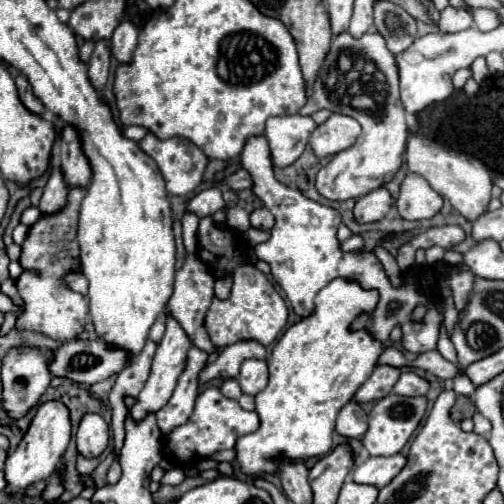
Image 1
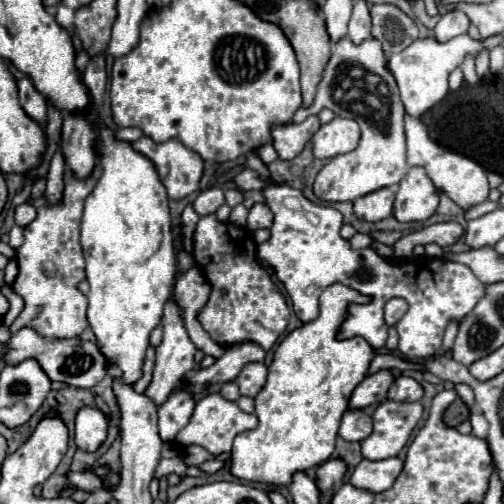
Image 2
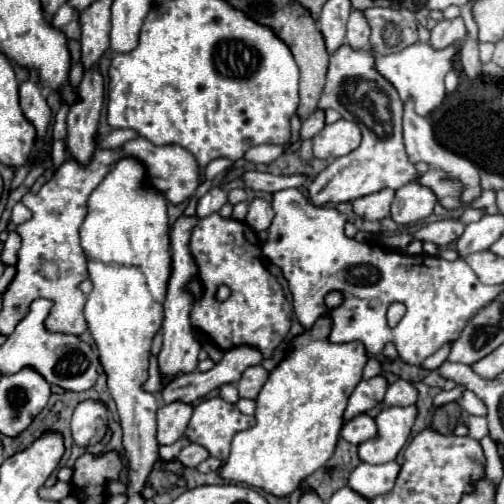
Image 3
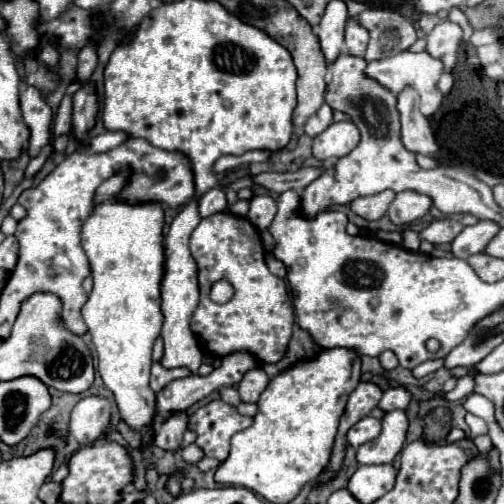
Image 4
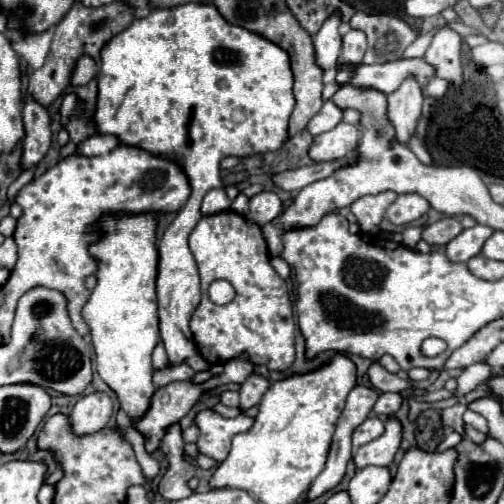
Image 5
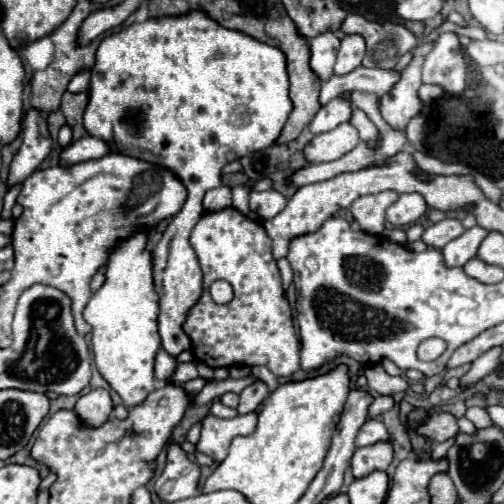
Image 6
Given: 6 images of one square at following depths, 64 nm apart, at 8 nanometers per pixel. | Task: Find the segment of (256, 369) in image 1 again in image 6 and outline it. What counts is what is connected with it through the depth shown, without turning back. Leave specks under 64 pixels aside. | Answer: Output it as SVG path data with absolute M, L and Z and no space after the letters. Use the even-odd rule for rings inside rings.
M258 380L258 382L254 382L252 386L248 386L248 388L244 388L242 392L240 392L240 404L238 404L238 414L250 414L250 412L254 412L266 398L268 398L268 388L266 388L266 384L262 382L262 380Z

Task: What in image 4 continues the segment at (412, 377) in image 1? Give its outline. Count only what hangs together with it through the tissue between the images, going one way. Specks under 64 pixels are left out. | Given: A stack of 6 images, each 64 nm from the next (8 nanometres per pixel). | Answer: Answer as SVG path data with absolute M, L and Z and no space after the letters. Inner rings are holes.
M388 388L382 394L382 400L378 402L378 408L382 412L392 412L396 410L404 410L410 402L410 394L406 392L406 388Z

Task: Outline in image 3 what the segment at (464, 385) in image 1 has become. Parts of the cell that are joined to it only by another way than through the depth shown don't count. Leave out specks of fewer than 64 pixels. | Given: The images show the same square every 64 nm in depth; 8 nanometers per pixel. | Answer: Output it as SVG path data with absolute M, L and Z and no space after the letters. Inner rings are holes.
M466 390L464 392L464 396L460 398L460 402L458 402L468 414L474 414L474 416L486 416L486 408L484 408L484 402L474 394L474 392L470 392L470 390Z

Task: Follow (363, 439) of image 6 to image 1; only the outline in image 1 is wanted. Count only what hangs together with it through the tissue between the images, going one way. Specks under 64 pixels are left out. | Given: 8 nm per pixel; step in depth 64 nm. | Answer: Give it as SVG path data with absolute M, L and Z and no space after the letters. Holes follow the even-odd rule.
M354 400L348 402L336 420L336 432L344 438L362 438L368 430L368 416Z

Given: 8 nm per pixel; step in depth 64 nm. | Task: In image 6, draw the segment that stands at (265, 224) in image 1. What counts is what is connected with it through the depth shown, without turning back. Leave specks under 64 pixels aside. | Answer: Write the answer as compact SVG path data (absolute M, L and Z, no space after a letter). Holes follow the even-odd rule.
M250 190L250 210L258 212L264 220L274 218L284 206L286 198L276 190L266 190L266 192Z

